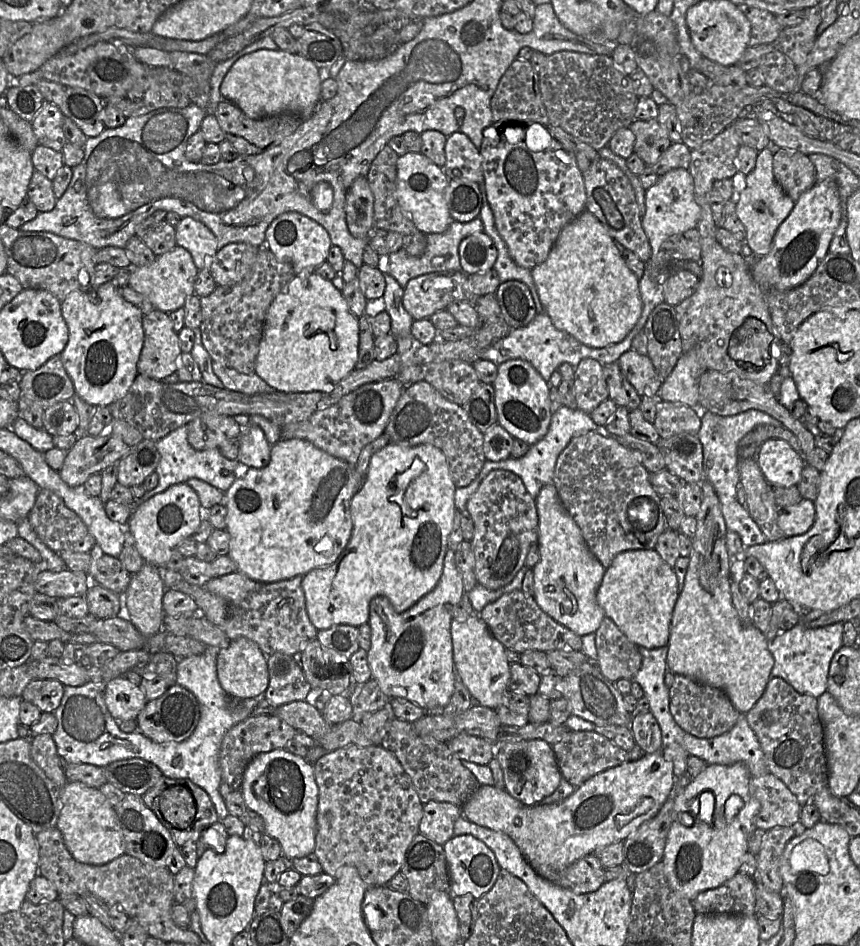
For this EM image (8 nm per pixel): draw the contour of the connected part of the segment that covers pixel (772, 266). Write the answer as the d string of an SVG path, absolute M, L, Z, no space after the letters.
M816 181L810 189L800 195L788 217L778 227L769 253L754 259L754 281L763 287L778 290L788 290L803 284L829 253L829 244L840 220L841 205L836 181Z

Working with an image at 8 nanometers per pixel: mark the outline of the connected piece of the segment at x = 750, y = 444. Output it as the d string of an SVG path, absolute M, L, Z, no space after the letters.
M760 425L746 434L740 441L738 446L739 459L756 459L759 446L768 439L784 440L797 452L801 451L796 436L782 425Z

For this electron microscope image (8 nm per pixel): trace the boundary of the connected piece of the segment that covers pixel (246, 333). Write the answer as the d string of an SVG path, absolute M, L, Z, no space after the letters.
M263 245L259 246L256 261L242 281L230 286L217 286L209 295L199 297L202 314L199 331L202 344L209 353L212 362L219 362L225 367L243 374L255 373L255 362L263 336L266 313L276 296L295 277L296 274L291 264L278 261L268 247Z

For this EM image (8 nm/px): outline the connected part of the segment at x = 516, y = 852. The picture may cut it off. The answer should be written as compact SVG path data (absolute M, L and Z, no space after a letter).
M461 815L454 825L454 836L461 835L472 835L484 842L495 854L501 869L522 880L529 890L536 885L537 882L524 871L530 864L507 834L477 825Z

